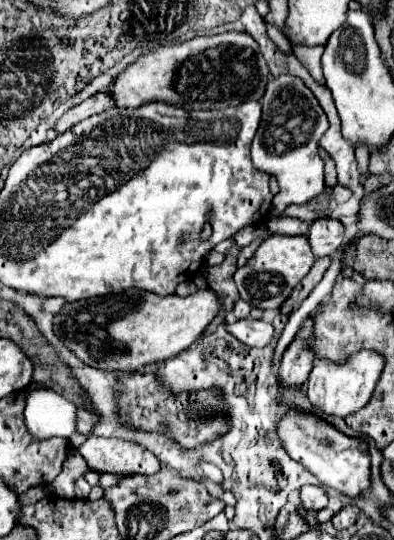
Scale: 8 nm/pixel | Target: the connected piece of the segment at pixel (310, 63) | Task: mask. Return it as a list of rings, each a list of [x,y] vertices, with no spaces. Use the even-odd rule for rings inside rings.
[[[290,43],[292,47],[292,53],[296,55],[296,59],[310,71],[310,75],[324,83],[324,77],[322,77],[322,67],[320,67],[320,57],[322,57],[322,51],[324,47],[300,47],[300,43]]]

